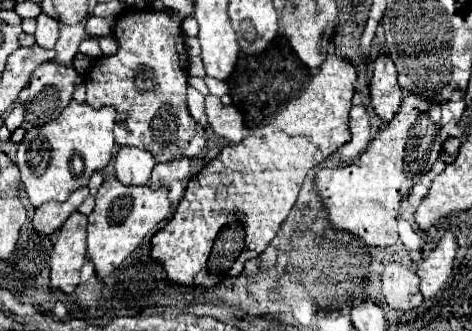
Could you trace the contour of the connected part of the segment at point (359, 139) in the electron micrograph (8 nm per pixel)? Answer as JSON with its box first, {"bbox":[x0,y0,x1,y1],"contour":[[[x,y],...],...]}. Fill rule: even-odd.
{"bbox":[340,103,370,161],"contour":[[[356,103],[350,111],[350,141],[340,149],[340,161],[352,161],[358,157],[370,143],[370,125],[368,113],[362,103]]]}

